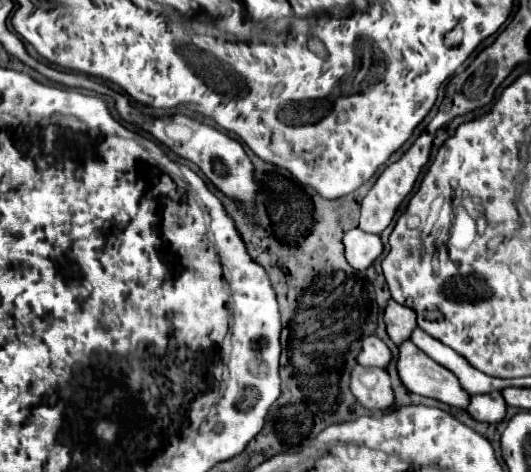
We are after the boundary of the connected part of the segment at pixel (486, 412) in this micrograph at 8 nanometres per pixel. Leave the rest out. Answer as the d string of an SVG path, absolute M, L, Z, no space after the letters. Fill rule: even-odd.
M490 392L484 396L472 396L468 412L478 422L502 422L506 416L506 400L502 392Z

